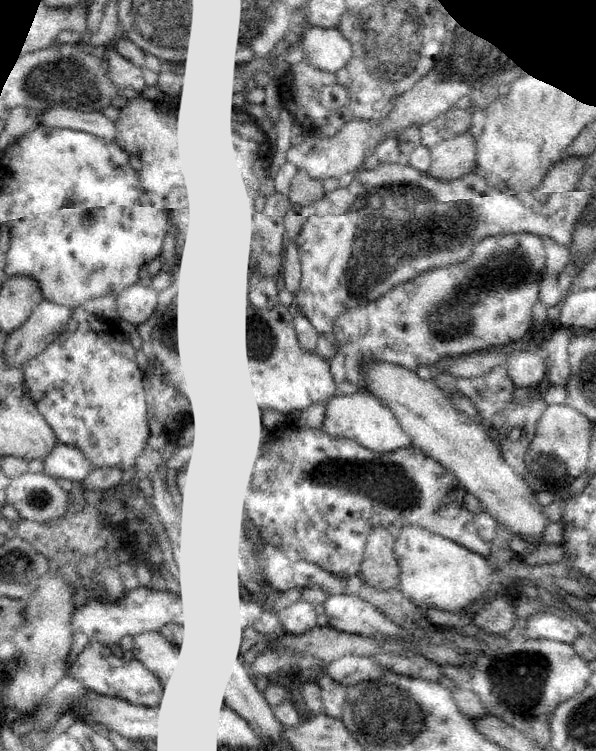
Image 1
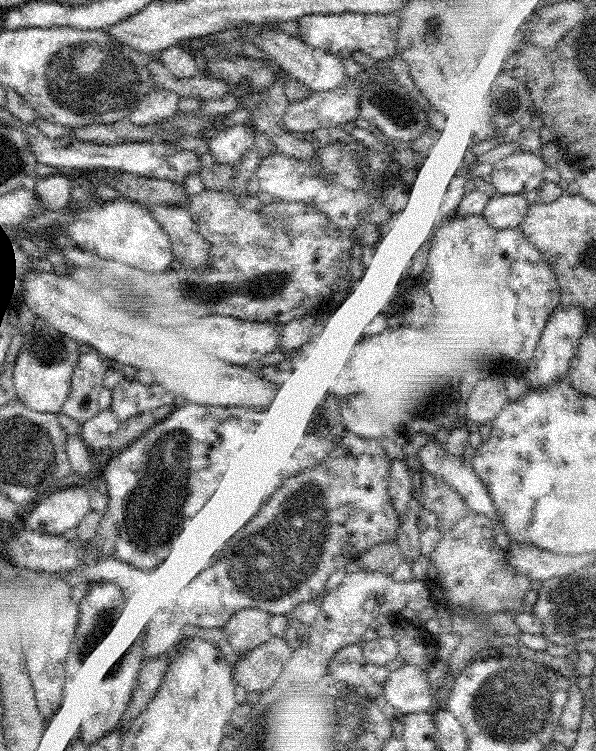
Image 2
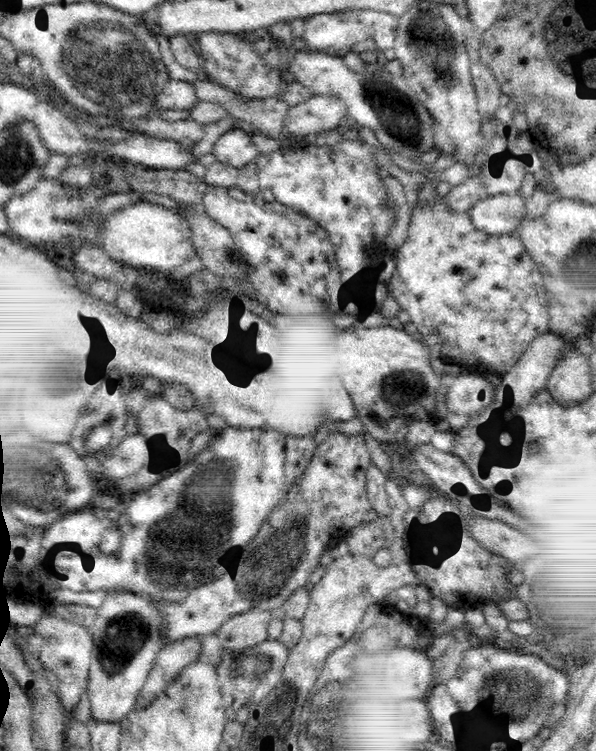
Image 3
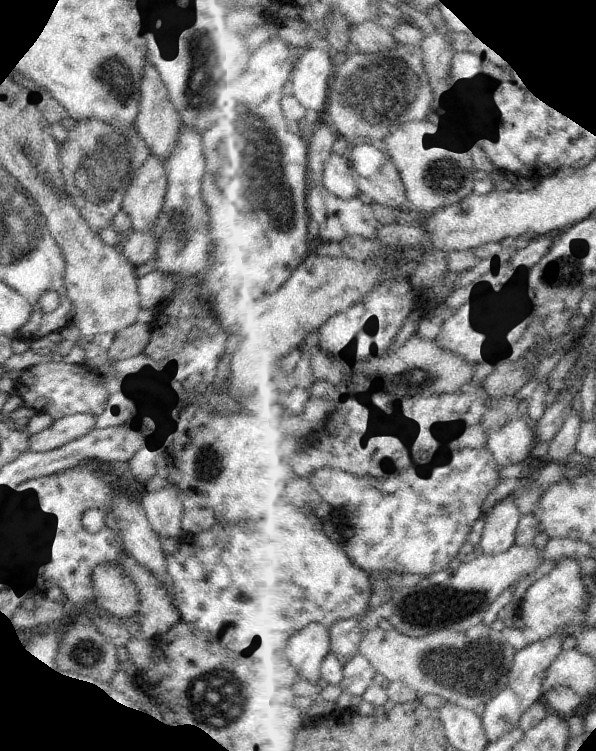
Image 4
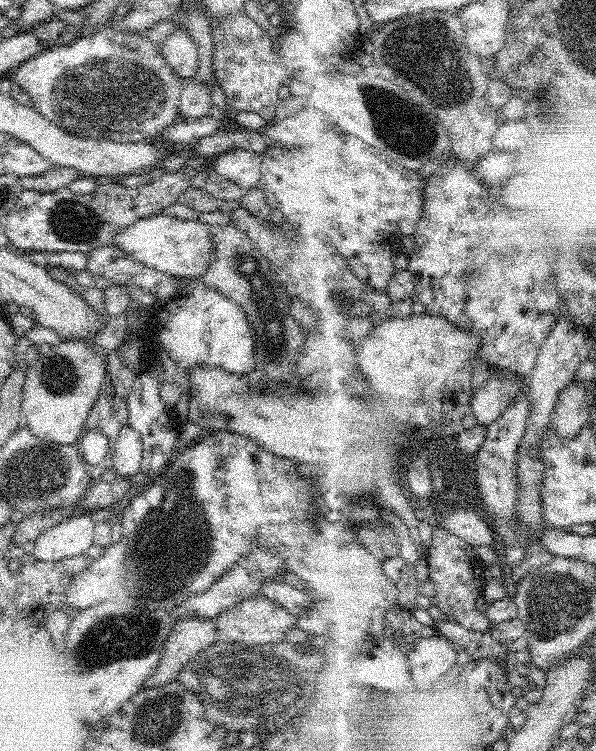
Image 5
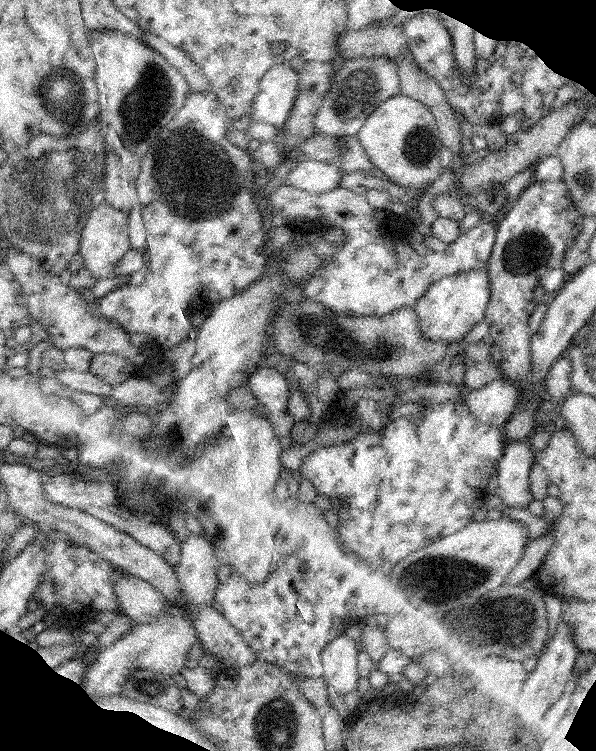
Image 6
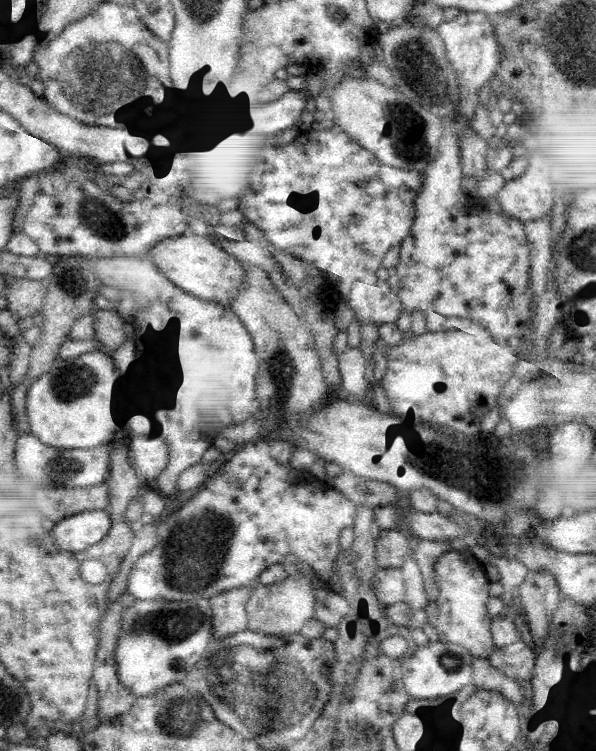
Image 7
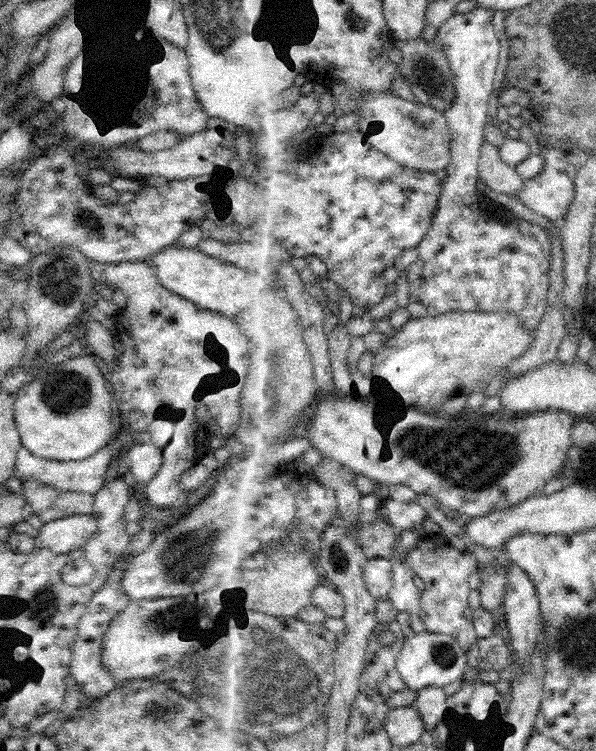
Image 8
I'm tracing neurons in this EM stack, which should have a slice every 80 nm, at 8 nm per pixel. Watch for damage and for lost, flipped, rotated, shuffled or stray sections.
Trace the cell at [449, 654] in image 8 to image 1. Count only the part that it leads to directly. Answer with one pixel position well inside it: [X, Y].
[326, 48]

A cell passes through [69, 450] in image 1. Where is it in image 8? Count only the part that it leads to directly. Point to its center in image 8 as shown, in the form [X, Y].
[551, 196]

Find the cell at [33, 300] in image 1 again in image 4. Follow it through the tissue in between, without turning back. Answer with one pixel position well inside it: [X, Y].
[113, 589]

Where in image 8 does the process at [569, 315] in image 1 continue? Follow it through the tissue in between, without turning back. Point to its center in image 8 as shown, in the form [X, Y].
[64, 535]

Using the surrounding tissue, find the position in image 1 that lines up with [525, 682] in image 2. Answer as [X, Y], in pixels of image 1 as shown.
[160, 23]

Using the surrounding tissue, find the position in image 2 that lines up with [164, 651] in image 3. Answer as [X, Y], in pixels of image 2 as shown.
[167, 647]

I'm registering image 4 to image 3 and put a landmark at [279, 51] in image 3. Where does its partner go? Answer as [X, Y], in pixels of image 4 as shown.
[570, 543]

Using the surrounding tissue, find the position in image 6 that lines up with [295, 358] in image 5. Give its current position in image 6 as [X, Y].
[303, 350]

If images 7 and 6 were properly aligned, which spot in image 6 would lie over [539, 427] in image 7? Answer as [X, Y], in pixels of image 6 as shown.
[165, 571]

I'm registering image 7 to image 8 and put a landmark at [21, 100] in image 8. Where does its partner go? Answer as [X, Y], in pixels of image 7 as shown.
[4, 89]

